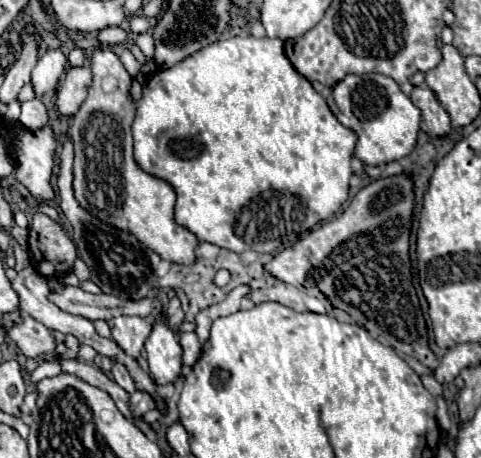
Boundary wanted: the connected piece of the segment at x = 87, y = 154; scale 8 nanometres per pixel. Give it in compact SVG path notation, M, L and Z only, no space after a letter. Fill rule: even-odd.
M96 50L92 60L92 84L82 108L70 118L74 142L74 198L94 218L108 226L134 234L146 248L162 260L174 264L194 264L198 238L174 222L176 192L168 182L146 174L132 156L132 120L136 106L130 98L132 78L112 50ZM128 92L128 102L126 102Z

